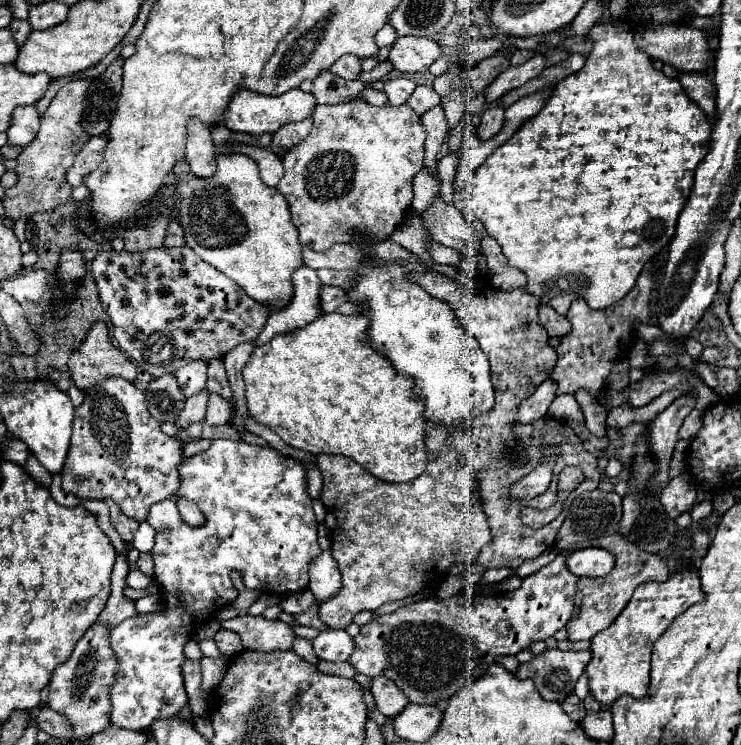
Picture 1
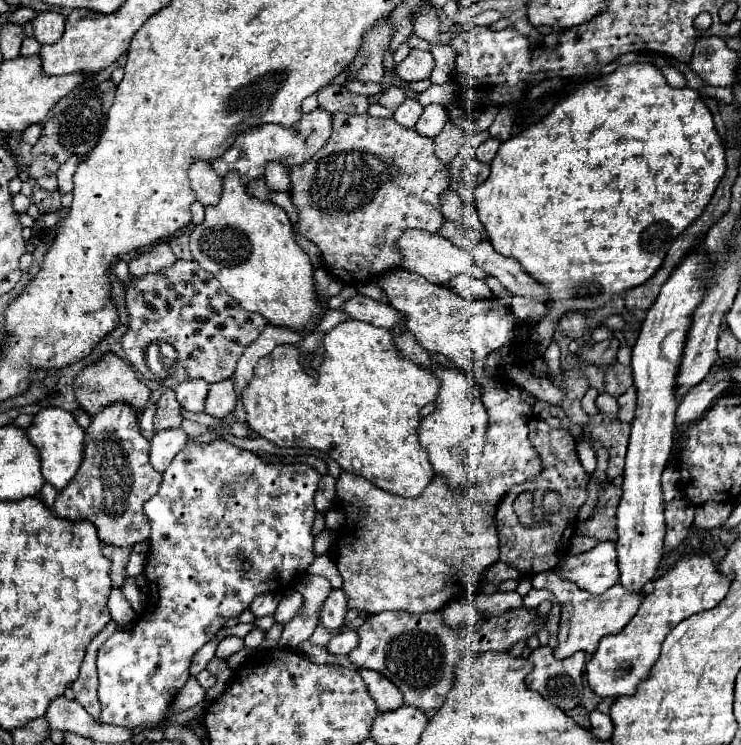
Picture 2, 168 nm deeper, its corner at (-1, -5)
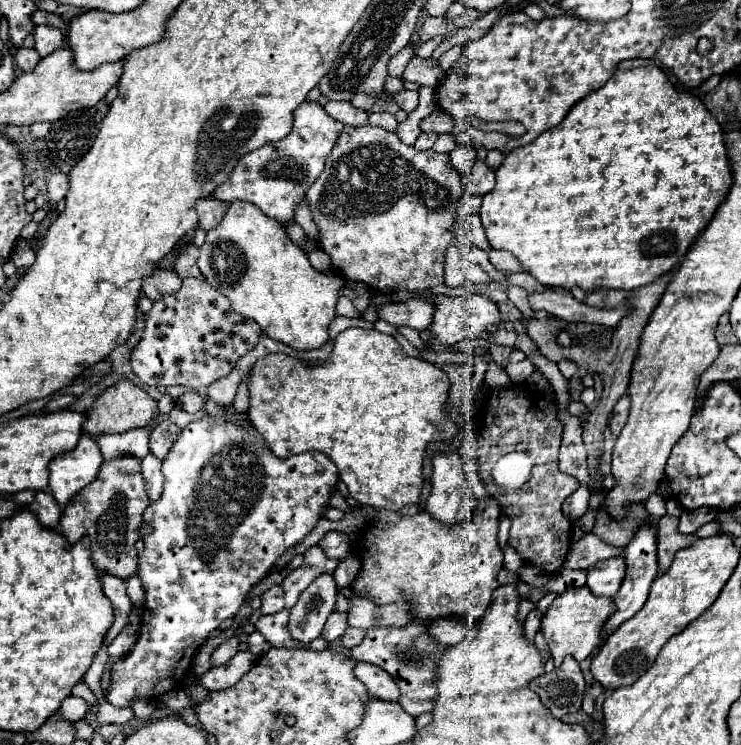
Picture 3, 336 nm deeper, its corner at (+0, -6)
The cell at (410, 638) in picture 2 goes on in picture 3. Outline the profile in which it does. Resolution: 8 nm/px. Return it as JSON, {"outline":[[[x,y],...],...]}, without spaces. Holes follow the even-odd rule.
{"outline":[[[410,622],[400,628],[394,628],[394,626],[368,628],[364,640],[350,650],[350,656],[356,662],[376,664],[382,670],[386,670],[396,680],[396,684],[402,692],[398,704],[416,718],[424,712],[434,710],[434,704],[438,698],[438,688],[436,688],[438,662],[444,656],[444,652],[446,652],[446,646],[442,646],[438,640],[434,640],[422,622]]]}

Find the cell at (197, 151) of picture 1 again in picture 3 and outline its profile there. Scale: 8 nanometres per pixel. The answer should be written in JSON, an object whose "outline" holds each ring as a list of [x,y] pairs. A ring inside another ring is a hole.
{"outline":[[[212,194],[206,198],[200,198],[196,202],[196,212],[198,212],[198,222],[204,230],[210,230],[212,226],[216,226],[220,222],[220,218],[224,216],[224,210],[228,208],[226,202],[220,202],[218,198],[214,198]]]}

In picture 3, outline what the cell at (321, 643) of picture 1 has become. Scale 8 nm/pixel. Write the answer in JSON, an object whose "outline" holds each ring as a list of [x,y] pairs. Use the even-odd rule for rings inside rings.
{"outline":[[[348,628],[346,632],[344,632],[344,636],[342,636],[342,646],[344,648],[354,648],[356,644],[360,644],[362,642],[362,638],[364,638],[364,630],[360,630],[360,628]]]}

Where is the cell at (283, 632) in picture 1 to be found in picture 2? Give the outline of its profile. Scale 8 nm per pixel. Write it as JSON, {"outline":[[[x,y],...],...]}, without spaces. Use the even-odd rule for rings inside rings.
{"outline":[[[251,629],[249,633],[247,633],[247,637],[245,637],[245,647],[251,647],[251,649],[257,649],[261,643],[263,643],[263,637],[265,637],[265,631],[261,631],[261,629]]]}

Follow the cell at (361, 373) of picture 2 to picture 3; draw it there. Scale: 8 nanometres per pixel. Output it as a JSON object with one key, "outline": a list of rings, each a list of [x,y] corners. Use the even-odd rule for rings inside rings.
{"outline":[[[348,328],[344,332],[340,332],[336,336],[334,342],[334,350],[330,354],[330,358],[326,360],[324,366],[306,366],[306,362],[300,362],[288,354],[268,354],[262,360],[258,360],[252,370],[250,370],[250,380],[248,380],[248,392],[250,392],[250,408],[248,408],[248,420],[252,422],[252,426],[256,428],[258,434],[262,434],[262,438],[266,440],[268,448],[284,458],[284,456],[292,456],[292,454],[300,454],[300,452],[324,452],[326,456],[330,456],[330,460],[338,466],[338,472],[342,476],[342,482],[346,484],[350,496],[354,500],[358,500],[360,504],[368,504],[368,506],[376,506],[376,508],[384,508],[384,510],[400,510],[406,504],[416,504],[420,500],[422,494],[422,460],[424,460],[424,450],[426,444],[432,440],[452,440],[456,434],[456,424],[450,422],[450,418],[444,414],[442,404],[448,398],[448,390],[450,390],[450,380],[448,376],[434,364],[428,364],[420,358],[410,358],[408,354],[404,356],[400,344],[396,342],[394,336],[382,334],[374,328]]]}

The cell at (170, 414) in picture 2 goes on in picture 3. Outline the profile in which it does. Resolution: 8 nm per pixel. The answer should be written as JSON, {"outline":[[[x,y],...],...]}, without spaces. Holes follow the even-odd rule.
{"outline":[[[170,420],[158,424],[158,426],[152,430],[152,434],[150,434],[150,452],[156,454],[160,460],[164,460],[166,454],[168,454],[168,450],[170,450],[172,444],[176,442],[178,432],[180,432],[180,430],[178,430]]]}

